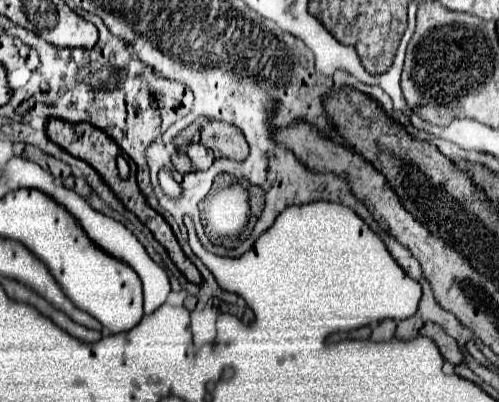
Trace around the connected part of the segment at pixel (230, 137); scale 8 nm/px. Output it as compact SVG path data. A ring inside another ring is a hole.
M208 121L200 133L204 147L212 149L216 155L234 161L244 161L248 157L248 143L238 127L222 121Z

